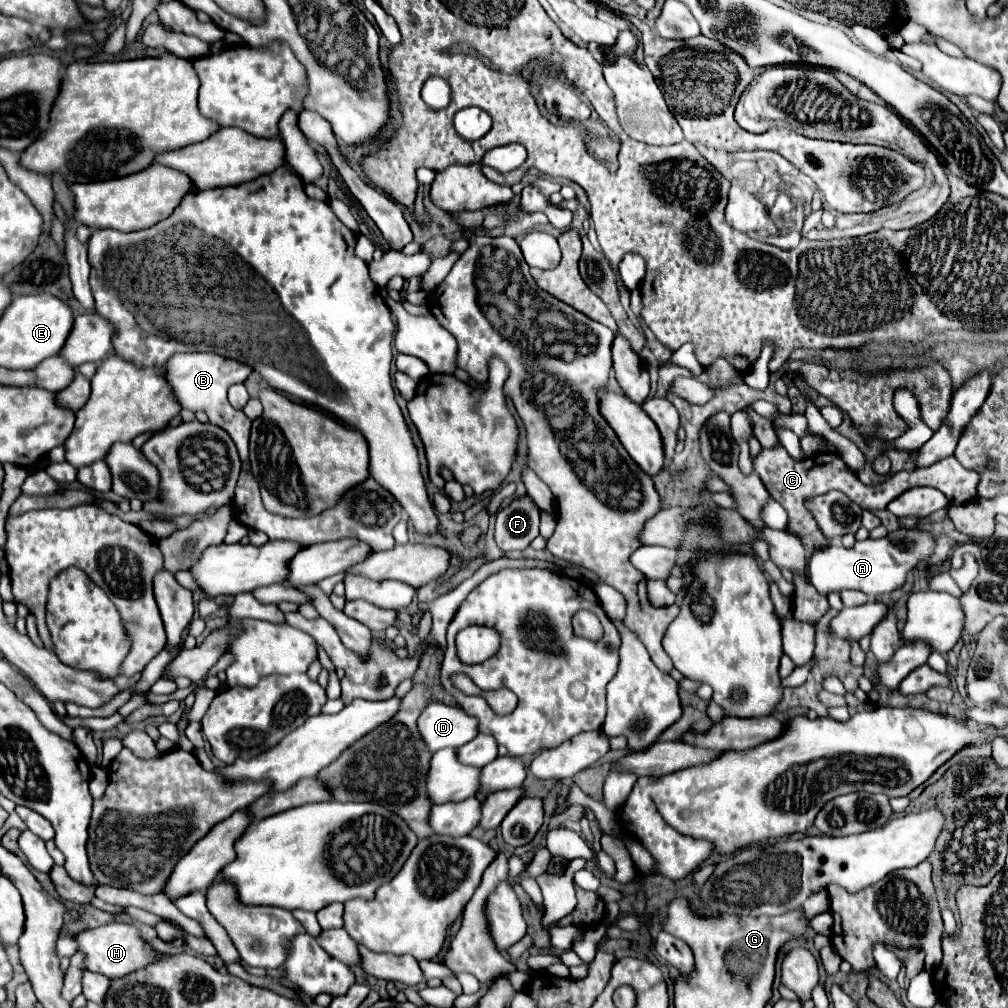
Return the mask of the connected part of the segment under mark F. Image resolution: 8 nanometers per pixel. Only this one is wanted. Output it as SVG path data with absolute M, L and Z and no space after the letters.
M514 498L496 512L494 540L502 552L522 552L538 536L538 524L538 506L530 498Z

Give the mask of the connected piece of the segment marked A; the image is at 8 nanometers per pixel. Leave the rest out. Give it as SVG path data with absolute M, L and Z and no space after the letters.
M900 528L880 540L868 538L864 542L856 542L852 548L830 544L828 548L816 550L812 554L808 564L808 578L820 594L842 590L860 590L868 596L890 594L904 586L908 572L912 572L920 562L926 562L934 554L934 546L934 536L918 528Z

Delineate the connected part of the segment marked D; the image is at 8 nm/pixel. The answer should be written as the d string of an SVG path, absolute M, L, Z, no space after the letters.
M432 702L418 718L418 730L430 752L460 748L478 736L478 718L466 714L460 706Z

